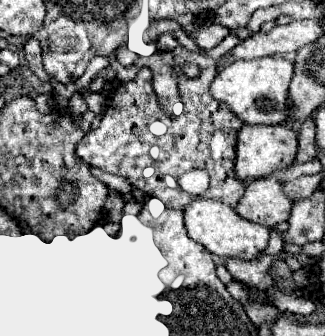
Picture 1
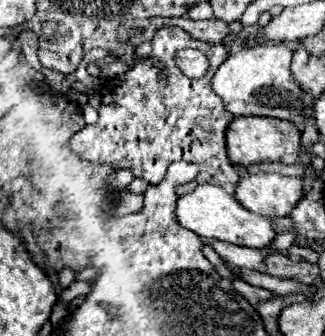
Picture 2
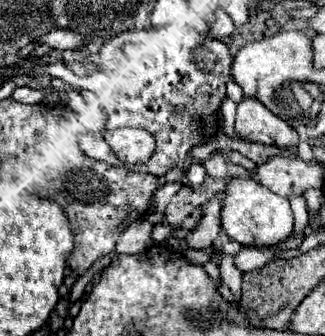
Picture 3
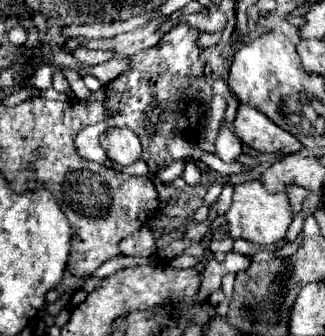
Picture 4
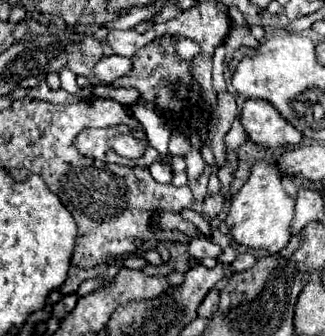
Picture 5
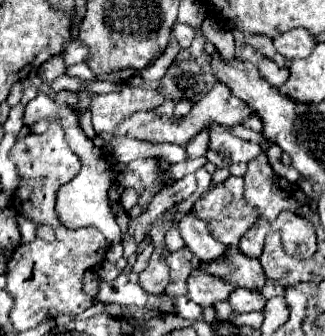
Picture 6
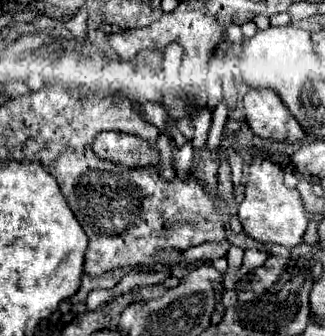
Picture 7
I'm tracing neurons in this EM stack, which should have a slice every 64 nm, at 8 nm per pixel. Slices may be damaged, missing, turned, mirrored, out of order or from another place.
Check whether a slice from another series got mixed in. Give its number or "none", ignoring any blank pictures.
6

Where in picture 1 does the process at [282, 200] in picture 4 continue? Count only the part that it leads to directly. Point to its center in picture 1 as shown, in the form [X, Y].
[212, 224]

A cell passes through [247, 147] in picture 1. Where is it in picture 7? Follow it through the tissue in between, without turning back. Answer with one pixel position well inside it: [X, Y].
[266, 118]

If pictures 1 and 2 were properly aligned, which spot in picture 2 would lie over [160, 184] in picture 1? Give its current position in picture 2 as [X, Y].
[155, 175]

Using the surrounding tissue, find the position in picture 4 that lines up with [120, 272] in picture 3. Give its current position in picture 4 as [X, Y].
[120, 275]

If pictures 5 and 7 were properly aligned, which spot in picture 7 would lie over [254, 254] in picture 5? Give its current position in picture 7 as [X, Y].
[265, 252]

